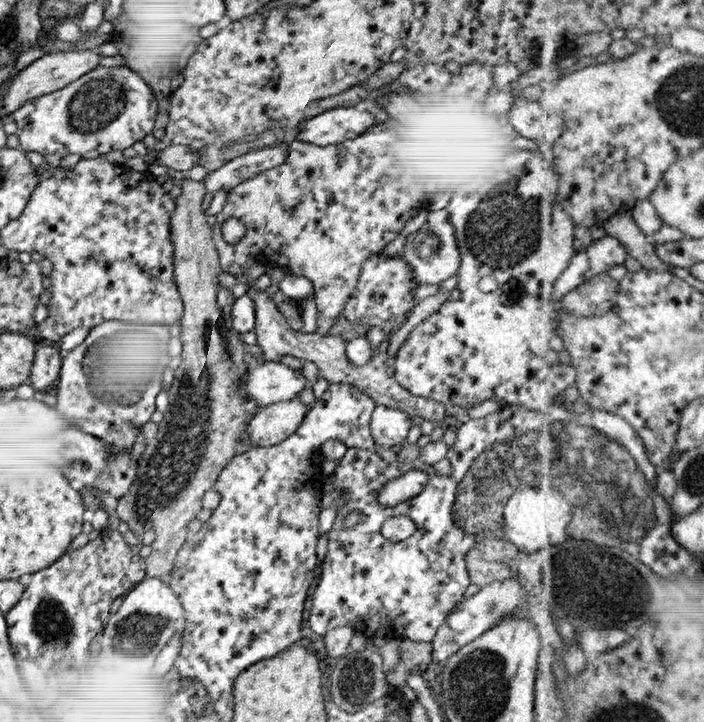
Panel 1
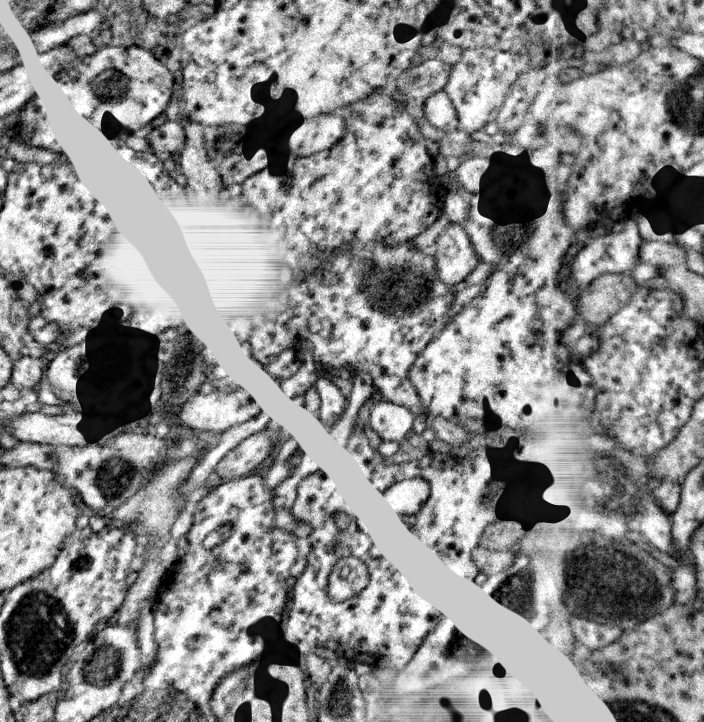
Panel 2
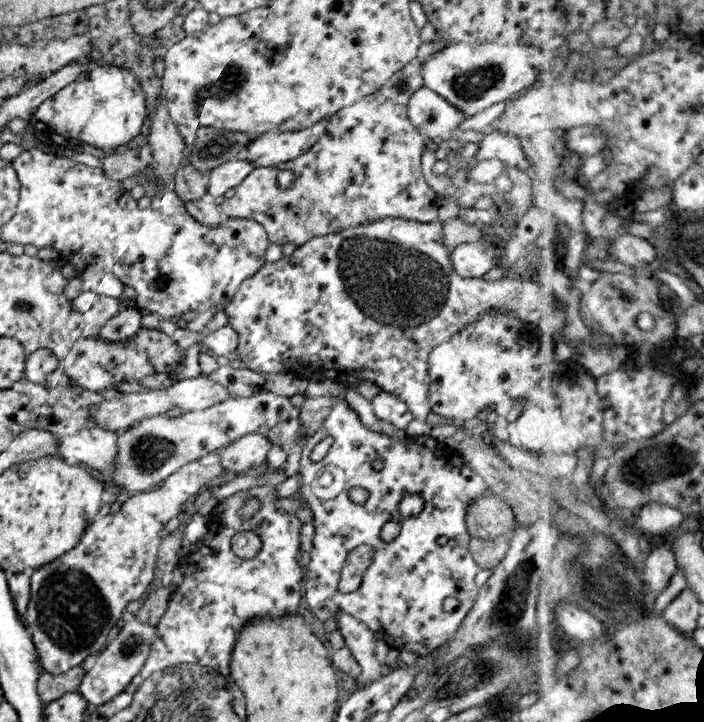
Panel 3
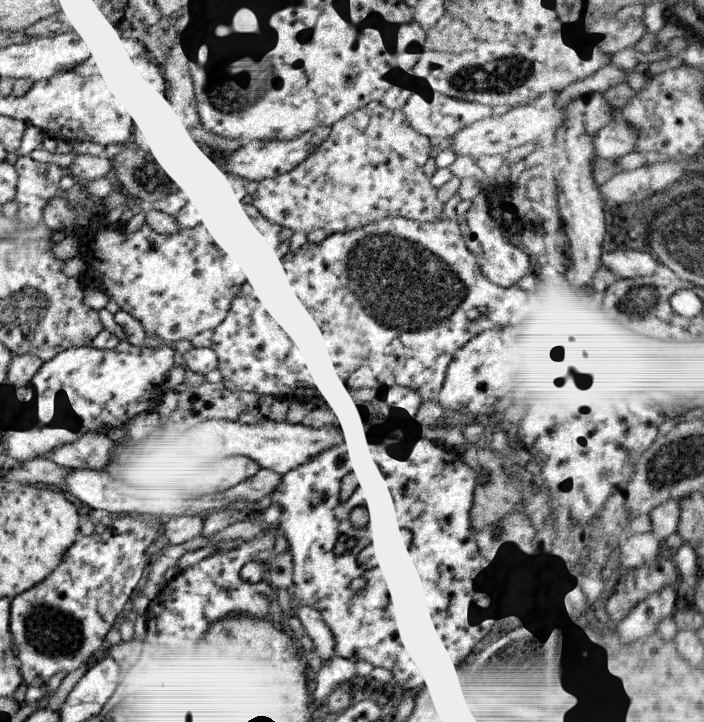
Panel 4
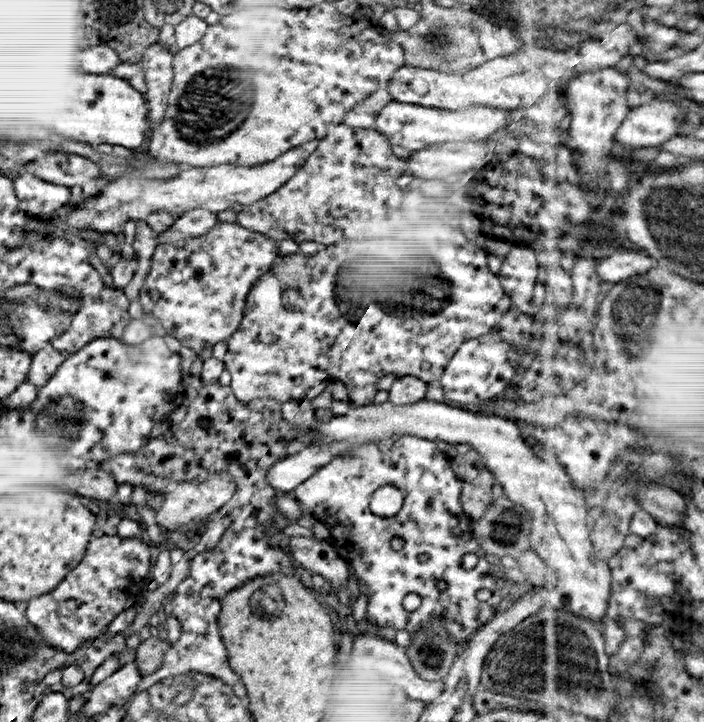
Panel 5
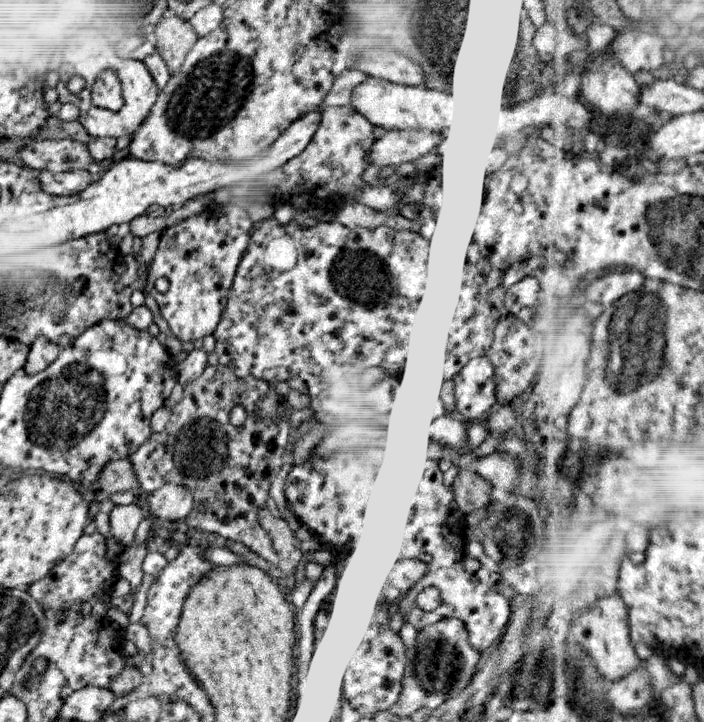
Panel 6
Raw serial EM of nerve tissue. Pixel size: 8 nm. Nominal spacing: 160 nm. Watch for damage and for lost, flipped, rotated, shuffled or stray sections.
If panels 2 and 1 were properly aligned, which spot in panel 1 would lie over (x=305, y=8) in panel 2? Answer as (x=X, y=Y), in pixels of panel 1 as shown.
(x=285, y=33)

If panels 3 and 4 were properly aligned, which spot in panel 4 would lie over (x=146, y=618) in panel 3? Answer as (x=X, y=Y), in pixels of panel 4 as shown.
(x=121, y=638)

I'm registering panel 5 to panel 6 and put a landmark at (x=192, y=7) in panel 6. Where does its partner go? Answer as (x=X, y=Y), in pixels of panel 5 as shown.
(x=188, y=21)

